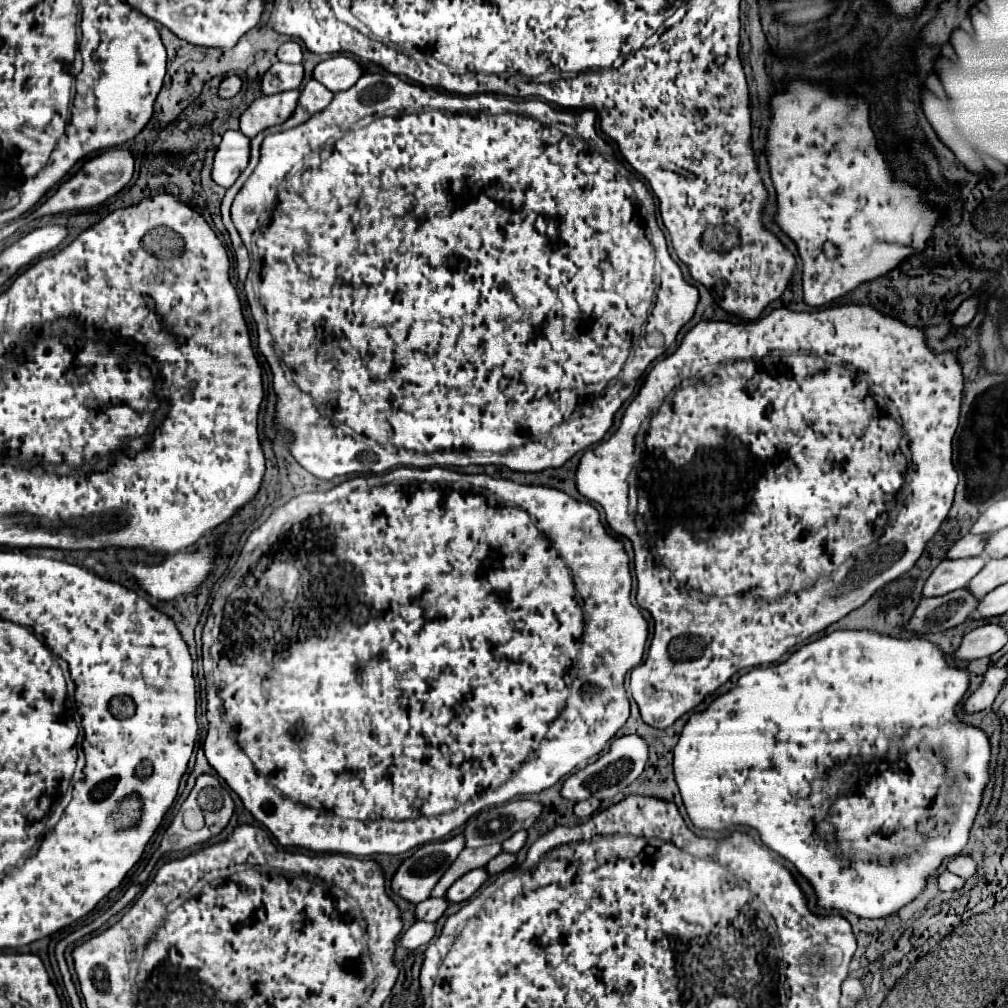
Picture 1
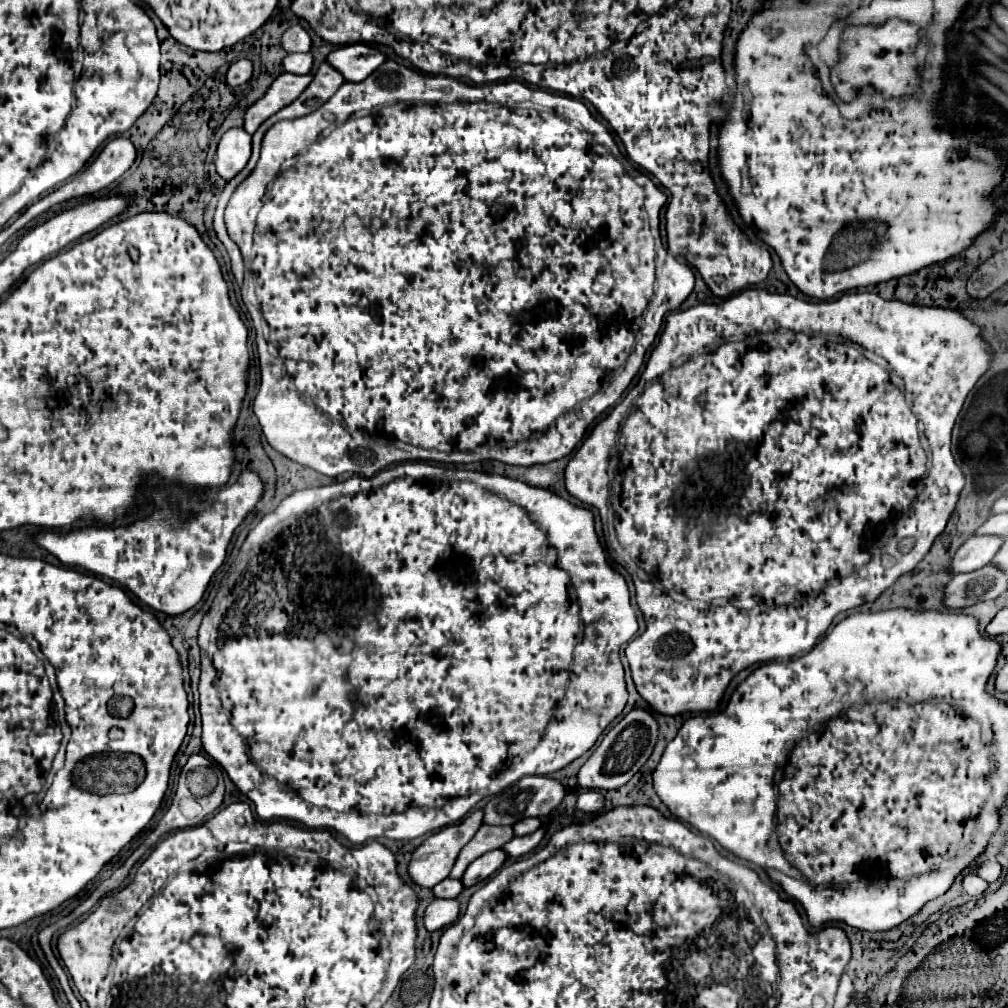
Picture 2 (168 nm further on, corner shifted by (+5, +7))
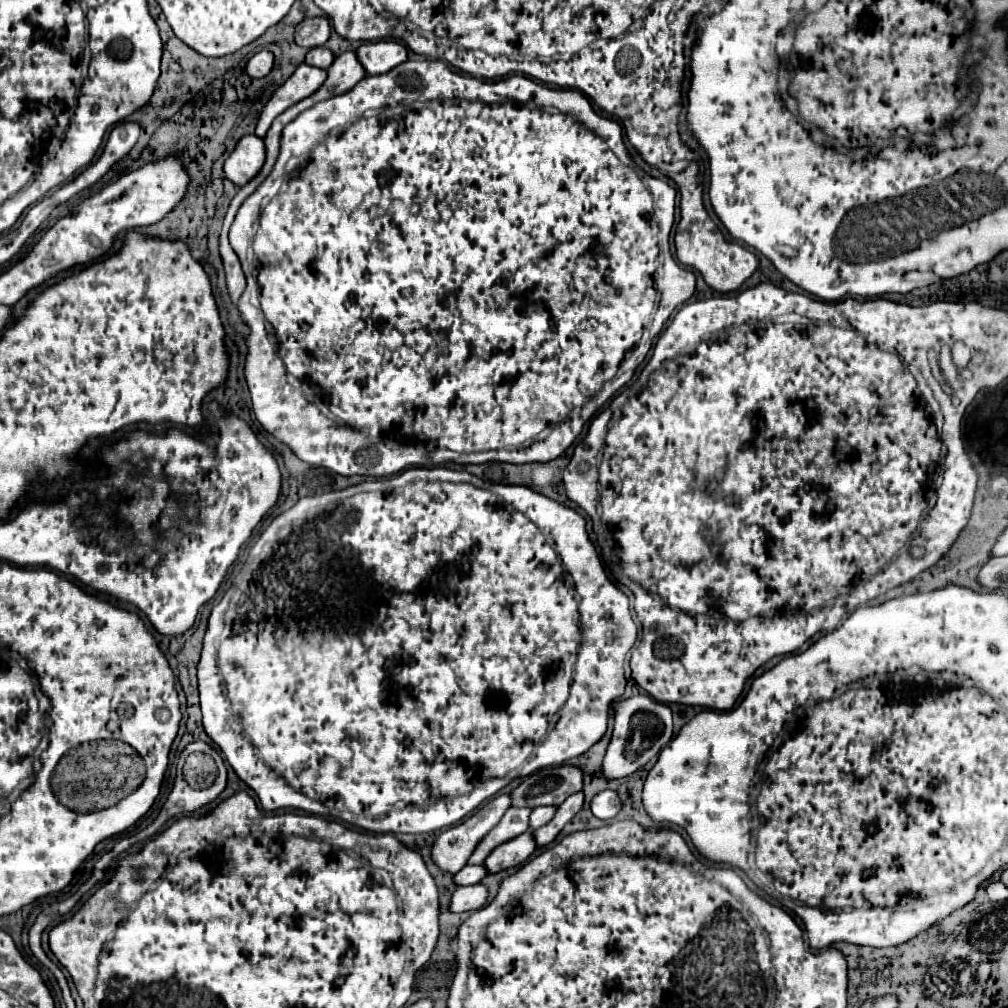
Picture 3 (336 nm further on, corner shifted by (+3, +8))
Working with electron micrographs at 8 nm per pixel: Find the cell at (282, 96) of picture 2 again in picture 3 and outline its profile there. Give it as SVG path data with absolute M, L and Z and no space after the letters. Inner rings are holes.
M300 64L294 70L294 74L280 88L276 88L272 98L264 104L260 118L258 118L258 124L256 124L256 136L264 138L272 120L278 114L282 114L292 104L310 96L314 90L318 90L318 86L322 86L324 80L326 80L326 72L322 68Z

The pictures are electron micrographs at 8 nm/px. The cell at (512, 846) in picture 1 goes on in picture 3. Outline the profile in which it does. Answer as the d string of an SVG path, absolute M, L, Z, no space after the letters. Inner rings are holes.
M544 806L544 808L536 808L536 810L532 810L532 814L530 814L530 828L536 830L536 828L548 824L548 822L552 820L554 812L556 812L554 806Z

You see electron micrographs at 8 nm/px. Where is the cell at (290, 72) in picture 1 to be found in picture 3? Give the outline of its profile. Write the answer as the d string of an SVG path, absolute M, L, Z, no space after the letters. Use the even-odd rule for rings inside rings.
M312 48L312 50L308 50L308 54L306 54L306 64L310 64L310 66L316 66L316 68L328 68L330 66L330 62L334 60L334 54L328 50L328 48Z

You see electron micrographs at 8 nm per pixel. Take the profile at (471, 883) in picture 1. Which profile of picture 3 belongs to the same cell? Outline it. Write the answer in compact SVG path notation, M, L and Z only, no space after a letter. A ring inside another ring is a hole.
M528 830L526 834L520 834L518 838L512 838L510 842L504 842L498 848L494 848L484 860L484 868L488 870L488 874L496 874L500 870L520 866L530 858L534 850L536 844L532 838L532 830Z

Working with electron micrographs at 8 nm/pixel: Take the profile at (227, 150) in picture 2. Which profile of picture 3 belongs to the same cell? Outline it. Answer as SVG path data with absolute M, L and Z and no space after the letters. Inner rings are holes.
M250 134L242 136L232 150L232 154L224 162L224 174L228 180L232 180L236 186L246 184L264 162L264 142L262 138Z

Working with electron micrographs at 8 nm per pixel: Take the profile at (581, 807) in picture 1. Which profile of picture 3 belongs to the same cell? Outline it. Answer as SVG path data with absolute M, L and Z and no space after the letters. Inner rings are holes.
M602 790L602 792L598 792L598 794L592 798L590 808L592 808L592 814L594 814L596 818L600 818L600 820L610 820L610 818L614 818L614 816L620 812L622 802L620 802L620 798L618 798L616 792L612 792L612 790Z

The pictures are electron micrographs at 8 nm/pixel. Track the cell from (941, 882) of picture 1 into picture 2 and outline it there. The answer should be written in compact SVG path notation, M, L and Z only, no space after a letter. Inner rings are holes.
M966 875L964 877L964 889L966 889L968 895L980 897L988 889L988 883L982 877L978 877L978 875Z

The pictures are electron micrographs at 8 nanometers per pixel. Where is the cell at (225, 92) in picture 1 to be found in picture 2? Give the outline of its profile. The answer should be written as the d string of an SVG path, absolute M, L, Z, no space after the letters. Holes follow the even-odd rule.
M240 59L236 61L230 69L228 69L228 83L230 85L242 85L252 77L252 63L248 59Z

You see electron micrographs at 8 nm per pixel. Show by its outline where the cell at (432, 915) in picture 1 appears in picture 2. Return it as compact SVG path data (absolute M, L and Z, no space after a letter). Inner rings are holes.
M448 877L448 879L440 881L432 891L434 891L434 895L436 895L438 899L452 899L452 897L458 897L462 889L464 889L462 879L452 879L452 877Z

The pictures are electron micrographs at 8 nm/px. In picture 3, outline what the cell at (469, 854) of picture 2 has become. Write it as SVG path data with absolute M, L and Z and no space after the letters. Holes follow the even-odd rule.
M508 808L506 814L502 816L502 820L494 826L494 830L490 830L490 834L486 834L486 838L482 838L482 842L478 842L478 846L472 852L468 864L482 864L486 860L486 856L496 846L524 834L528 830L530 812L532 810L512 810L512 808Z

